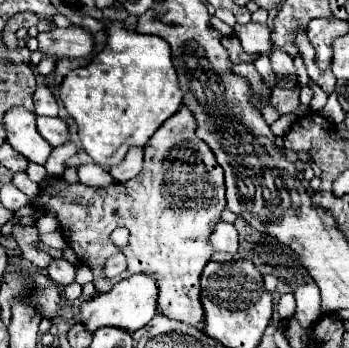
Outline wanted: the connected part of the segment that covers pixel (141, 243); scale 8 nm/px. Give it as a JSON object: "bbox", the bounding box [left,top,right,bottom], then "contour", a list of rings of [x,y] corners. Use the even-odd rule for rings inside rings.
{"bbox":[32,106,226,330],"contour":[[[182,106],[150,138],[150,146],[144,150],[144,166],[130,182],[100,190],[82,182],[68,184],[64,178],[50,178],[40,186],[32,206],[40,212],[56,214],[68,246],[82,264],[96,272],[94,286],[100,292],[108,292],[116,282],[136,272],[158,274],[160,312],[202,330],[200,274],[214,254],[208,246],[208,236],[220,222],[220,212],[226,206],[224,198],[224,170],[218,166],[210,146],[196,136],[194,114]],[[116,226],[124,226],[132,234],[130,246],[124,250],[128,268],[116,278],[106,278],[102,274],[104,262],[118,252],[110,242],[110,232]]]}

